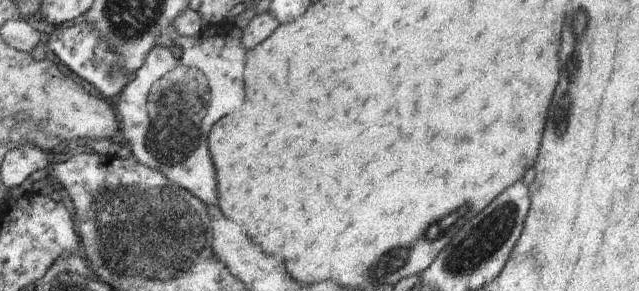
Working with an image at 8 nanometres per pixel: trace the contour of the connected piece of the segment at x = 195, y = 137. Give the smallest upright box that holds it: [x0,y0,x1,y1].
[114,21,246,204]

